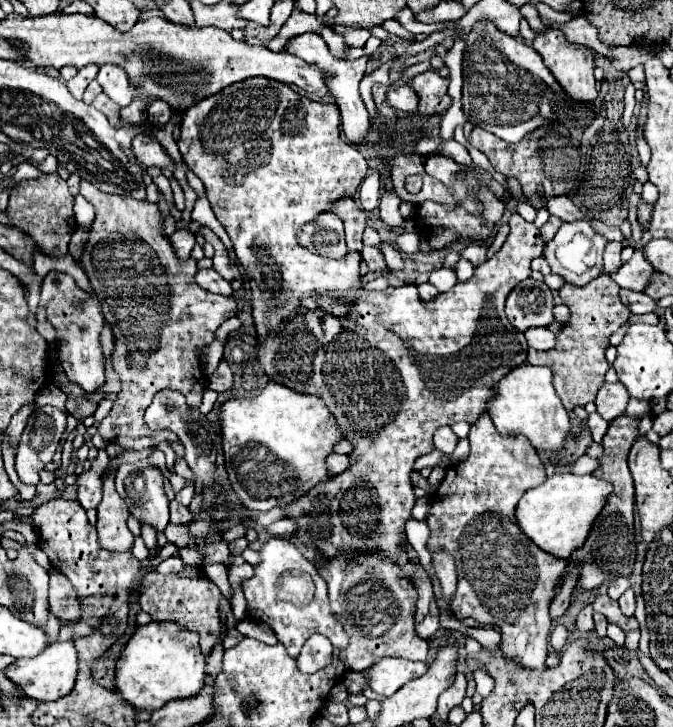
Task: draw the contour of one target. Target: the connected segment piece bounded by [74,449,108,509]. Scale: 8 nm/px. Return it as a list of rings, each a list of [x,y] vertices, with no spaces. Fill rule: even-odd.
[[[98,449],[98,455],[92,461],[92,467],[76,479],[76,483],[74,483],[76,485],[76,501],[84,509],[98,507],[98,503],[102,499],[101,476],[106,471],[106,467],[108,467],[108,453],[106,453],[106,449]]]

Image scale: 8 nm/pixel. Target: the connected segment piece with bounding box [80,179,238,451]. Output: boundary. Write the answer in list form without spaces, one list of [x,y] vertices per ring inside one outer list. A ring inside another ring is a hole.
[[[84,179],[80,181],[80,195],[96,207],[96,219],[90,227],[90,239],[84,247],[82,267],[102,303],[104,319],[112,325],[112,331],[116,335],[116,351],[112,355],[112,365],[122,379],[122,391],[118,393],[118,399],[114,401],[108,417],[104,417],[106,421],[98,425],[97,431],[106,443],[116,443],[126,451],[142,451],[152,445],[158,445],[160,441],[178,441],[178,437],[172,431],[150,431],[150,427],[144,423],[144,409],[152,403],[152,397],[160,389],[180,391],[186,395],[190,407],[200,406],[204,393],[204,373],[198,361],[198,353],[202,347],[212,343],[218,327],[226,319],[236,315],[236,299],[214,295],[192,283],[196,261],[180,261],[174,255],[170,241],[160,233],[160,213],[154,203],[136,201],[132,197],[106,195]]]

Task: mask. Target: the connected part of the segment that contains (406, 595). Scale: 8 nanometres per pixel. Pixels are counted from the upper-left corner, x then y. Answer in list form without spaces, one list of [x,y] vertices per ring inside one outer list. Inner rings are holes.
[[[316,553],[312,563],[328,583],[332,609],[340,617],[344,631],[350,635],[348,649],[340,651],[340,659],[346,663],[348,669],[364,671],[384,657],[426,661],[430,647],[428,641],[418,637],[414,631],[416,589],[412,589],[408,577],[402,577],[402,573],[400,575],[380,573],[378,553],[360,557],[324,557]],[[386,599],[400,599],[400,601],[386,601]]]

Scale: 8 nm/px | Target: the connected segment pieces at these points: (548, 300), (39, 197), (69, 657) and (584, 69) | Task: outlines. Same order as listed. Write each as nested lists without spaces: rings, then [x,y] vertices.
[[[524,279],[506,299],[506,317],[518,331],[530,327],[548,327],[554,321],[554,299],[544,281]]]
[[[42,173],[36,179],[20,181],[16,189],[10,193],[8,203],[8,219],[18,229],[26,231],[38,245],[40,251],[48,257],[62,257],[68,253],[68,243],[72,233],[76,231],[74,219],[74,197],[68,191],[66,181],[58,173]]]
[[[72,641],[48,645],[48,649],[44,649],[44,653],[40,653],[38,657],[16,659],[12,665],[8,665],[8,669],[4,669],[4,675],[12,683],[16,683],[26,693],[26,697],[32,697],[36,701],[56,701],[68,695],[76,683],[76,673],[78,673],[78,651],[72,645]]]
[[[546,29],[546,33],[538,33],[532,47],[542,55],[544,65],[550,69],[550,73],[554,73],[560,87],[572,99],[578,99],[582,103],[594,103],[596,101],[598,89],[596,89],[596,79],[594,79],[594,53],[592,53],[592,49],[568,43],[566,37],[556,29]]]

